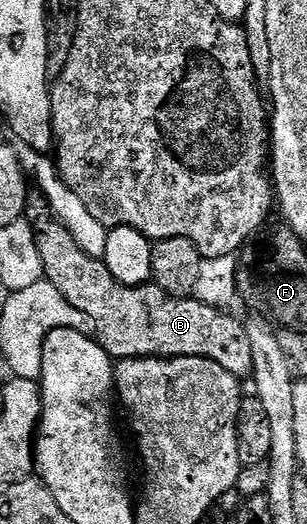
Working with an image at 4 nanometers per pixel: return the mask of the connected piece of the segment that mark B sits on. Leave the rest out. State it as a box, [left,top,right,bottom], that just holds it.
[25,193,253,377]

